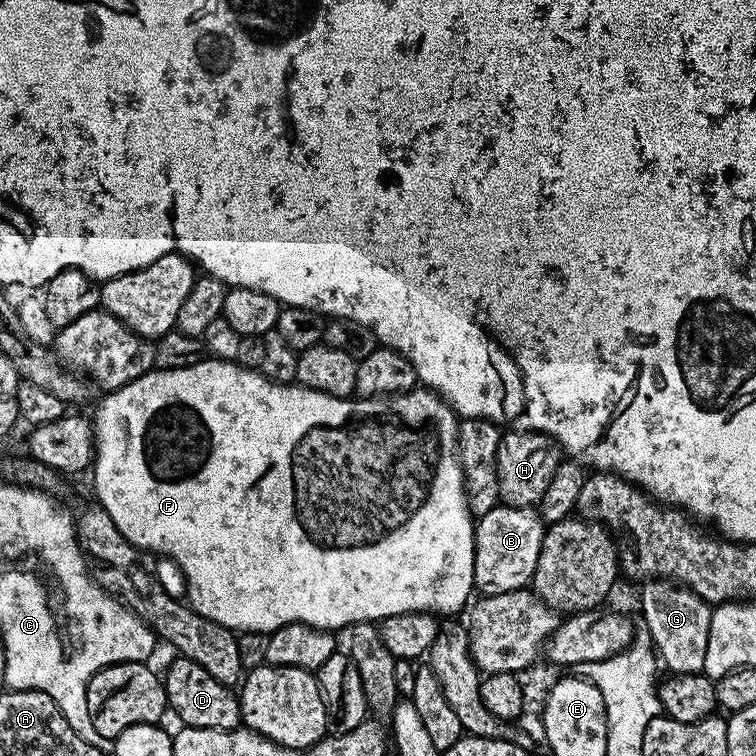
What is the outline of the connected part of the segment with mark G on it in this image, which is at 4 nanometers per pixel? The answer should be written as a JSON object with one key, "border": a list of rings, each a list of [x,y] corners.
{"border":[[[649,580],[643,585],[640,592],[640,612],[644,615],[643,627],[648,637],[652,640],[653,649],[659,663],[669,669],[669,673],[678,676],[689,676],[695,672],[703,673],[706,662],[706,642],[708,641],[708,627],[712,617],[713,605],[707,604],[698,594],[694,594],[689,588],[681,588],[671,580]]]}

